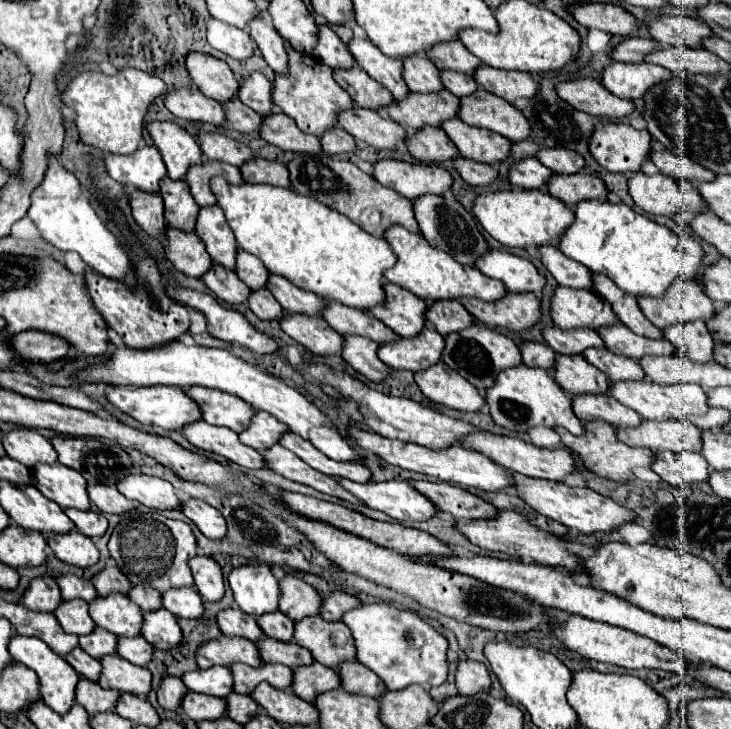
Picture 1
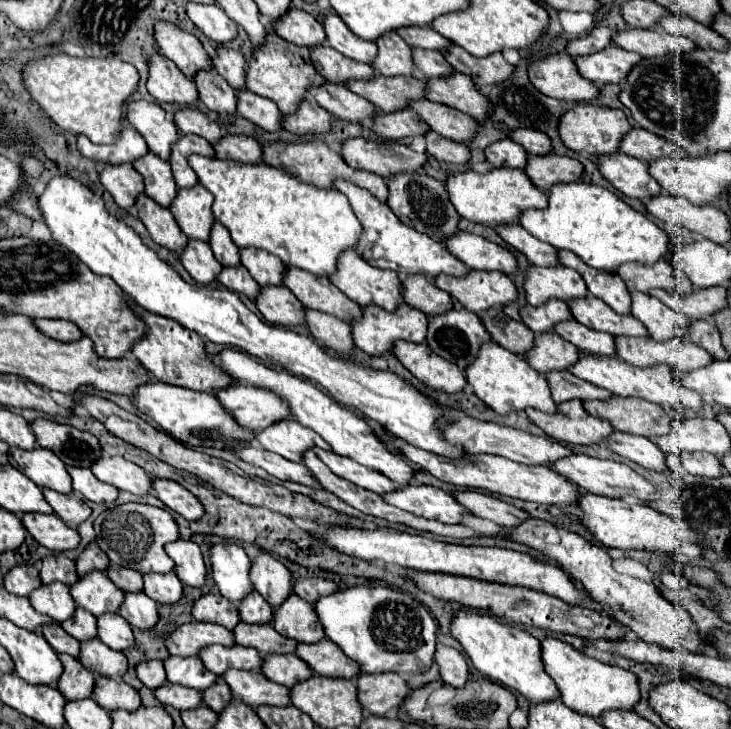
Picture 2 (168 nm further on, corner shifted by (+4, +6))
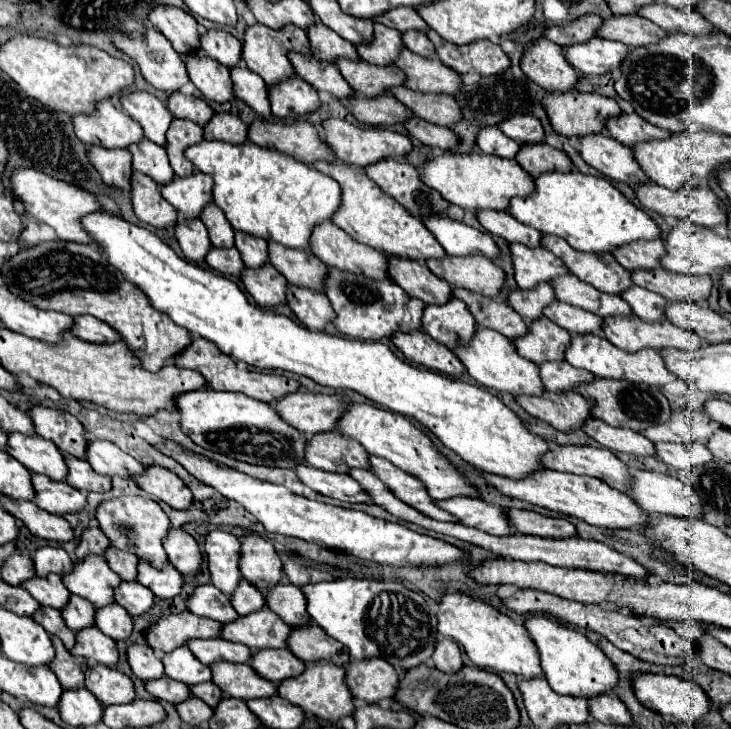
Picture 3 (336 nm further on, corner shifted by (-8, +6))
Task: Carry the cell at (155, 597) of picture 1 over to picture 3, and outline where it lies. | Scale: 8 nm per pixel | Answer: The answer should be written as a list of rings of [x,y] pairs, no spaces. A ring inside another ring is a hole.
[[[108,548],[106,552],[106,560],[110,564],[110,568],[126,582],[136,582],[136,564],[138,558],[130,552],[118,552],[116,548]]]

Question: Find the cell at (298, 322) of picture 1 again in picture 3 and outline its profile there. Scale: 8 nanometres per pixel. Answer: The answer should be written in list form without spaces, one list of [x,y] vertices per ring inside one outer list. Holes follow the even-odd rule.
[[[264,264],[262,268],[246,268],[242,274],[242,282],[246,290],[252,294],[258,306],[262,308],[274,308],[278,304],[288,302],[286,292],[288,292],[288,280],[272,268],[272,264]]]

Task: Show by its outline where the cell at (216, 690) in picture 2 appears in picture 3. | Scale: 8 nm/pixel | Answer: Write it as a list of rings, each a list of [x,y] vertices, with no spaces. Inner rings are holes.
[[[204,682],[204,684],[196,684],[196,686],[192,686],[190,688],[192,690],[192,694],[196,696],[196,698],[200,698],[200,700],[204,700],[208,706],[212,706],[212,708],[216,708],[216,704],[222,700],[222,696],[224,696],[224,692],[220,692],[220,688],[216,688],[216,684],[212,684],[212,682]]]

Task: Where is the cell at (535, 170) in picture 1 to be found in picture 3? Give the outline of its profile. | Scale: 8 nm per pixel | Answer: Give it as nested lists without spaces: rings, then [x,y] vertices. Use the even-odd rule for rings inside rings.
[[[500,128],[480,130],[480,134],[476,138],[476,144],[484,154],[494,154],[494,156],[500,156],[500,158],[516,158],[516,152],[522,146],[516,140],[504,136],[500,132]]]

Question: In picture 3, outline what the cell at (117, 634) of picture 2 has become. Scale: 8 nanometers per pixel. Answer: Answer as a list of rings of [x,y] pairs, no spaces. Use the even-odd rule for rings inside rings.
[[[108,604],[104,608],[96,608],[96,626],[100,628],[100,632],[104,632],[106,636],[110,636],[112,640],[128,640],[132,634],[132,618],[128,616],[128,612],[124,612],[124,608],[120,608],[120,604]]]

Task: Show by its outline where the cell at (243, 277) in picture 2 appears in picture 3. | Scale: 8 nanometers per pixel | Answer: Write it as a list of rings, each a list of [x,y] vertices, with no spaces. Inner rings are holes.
[[[212,248],[206,256],[206,264],[220,272],[220,274],[228,274],[228,276],[240,276],[246,268],[246,264],[242,262],[240,252],[236,252],[236,248]]]

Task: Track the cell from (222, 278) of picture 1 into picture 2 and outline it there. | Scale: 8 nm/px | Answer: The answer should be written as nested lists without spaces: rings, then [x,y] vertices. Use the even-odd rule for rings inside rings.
[[[188,240],[186,248],[180,252],[180,262],[198,284],[214,282],[216,272],[220,272],[218,260],[212,256],[208,244],[202,240]]]

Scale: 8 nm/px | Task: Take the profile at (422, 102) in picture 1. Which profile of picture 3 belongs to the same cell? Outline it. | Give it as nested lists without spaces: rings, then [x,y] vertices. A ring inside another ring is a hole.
[[[336,60],[338,70],[346,78],[346,82],[366,98],[376,98],[382,94],[390,94],[394,86],[406,84],[406,76],[398,66],[372,66],[364,60]]]

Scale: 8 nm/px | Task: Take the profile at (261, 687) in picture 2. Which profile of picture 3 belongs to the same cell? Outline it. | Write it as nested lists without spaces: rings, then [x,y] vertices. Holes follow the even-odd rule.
[[[216,662],[212,664],[212,682],[218,684],[224,694],[240,700],[272,698],[278,694],[276,684],[272,684],[270,680],[262,680],[262,676],[256,674],[250,664]]]

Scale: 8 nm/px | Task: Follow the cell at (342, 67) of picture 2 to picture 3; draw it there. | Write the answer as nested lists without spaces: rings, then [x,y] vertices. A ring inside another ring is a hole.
[[[316,24],[314,28],[308,30],[308,40],[310,40],[310,50],[312,56],[322,60],[322,62],[336,62],[338,58],[346,60],[360,60],[356,46],[352,46],[348,40],[342,40],[334,30],[326,28],[324,24]]]

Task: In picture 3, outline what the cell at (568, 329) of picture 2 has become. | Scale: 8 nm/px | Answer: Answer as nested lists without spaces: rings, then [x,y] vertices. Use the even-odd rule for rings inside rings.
[[[554,302],[552,306],[548,306],[544,310],[544,316],[548,316],[558,326],[566,328],[570,334],[602,334],[604,330],[600,316],[564,302]]]

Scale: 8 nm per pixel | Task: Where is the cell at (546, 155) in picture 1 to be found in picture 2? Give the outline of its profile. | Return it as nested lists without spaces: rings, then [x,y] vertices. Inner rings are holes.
[[[518,128],[508,134],[510,140],[518,142],[528,154],[548,154],[550,152],[550,140],[544,136],[544,132],[538,132],[534,128]]]

